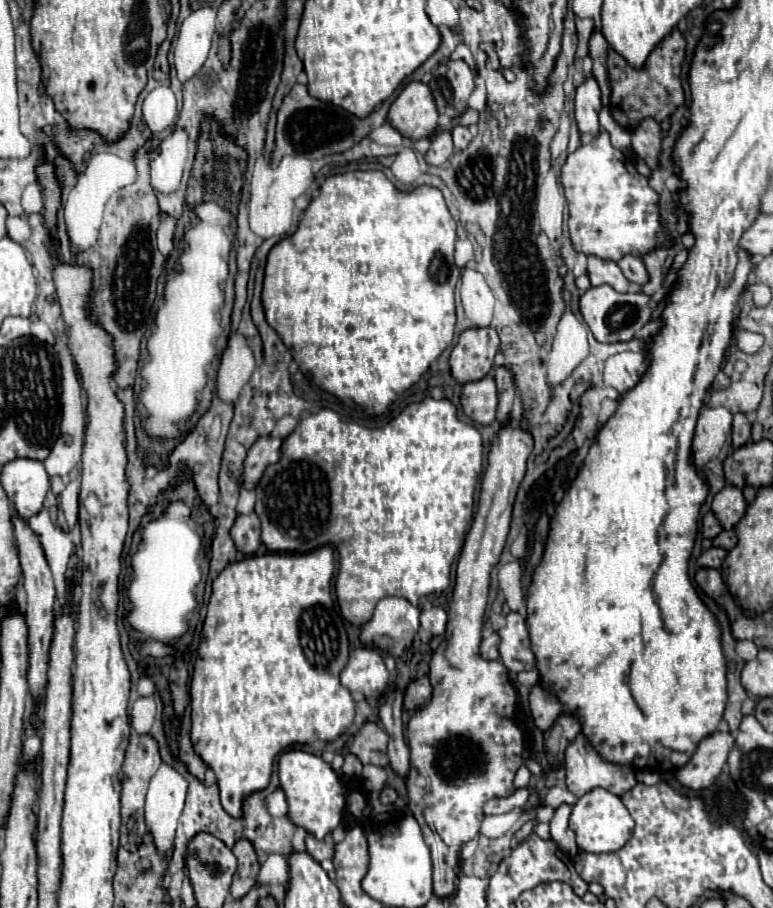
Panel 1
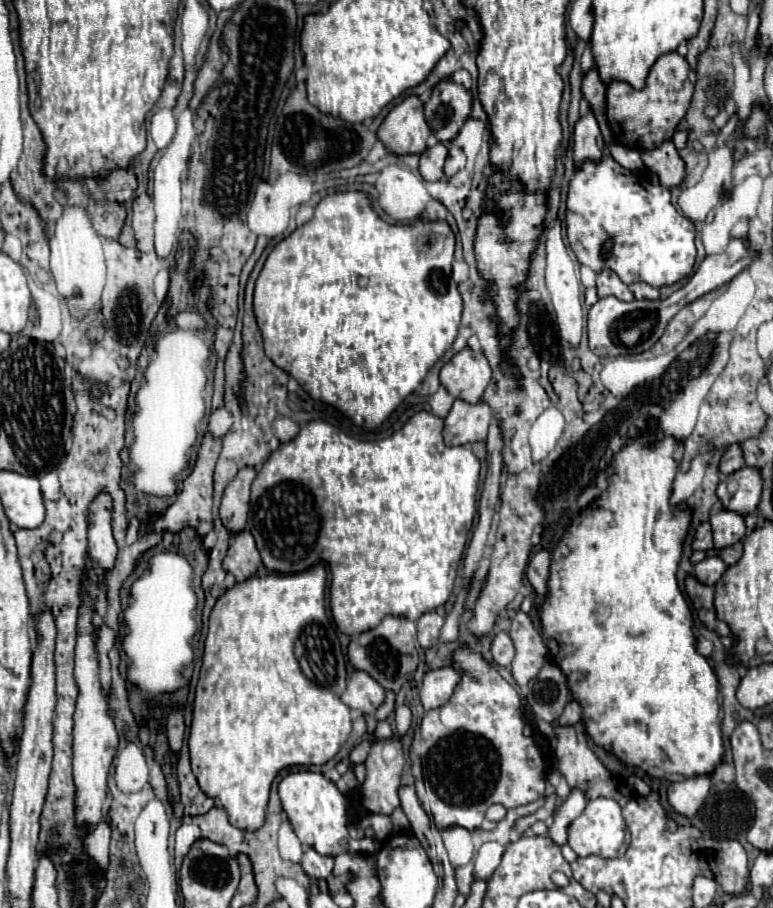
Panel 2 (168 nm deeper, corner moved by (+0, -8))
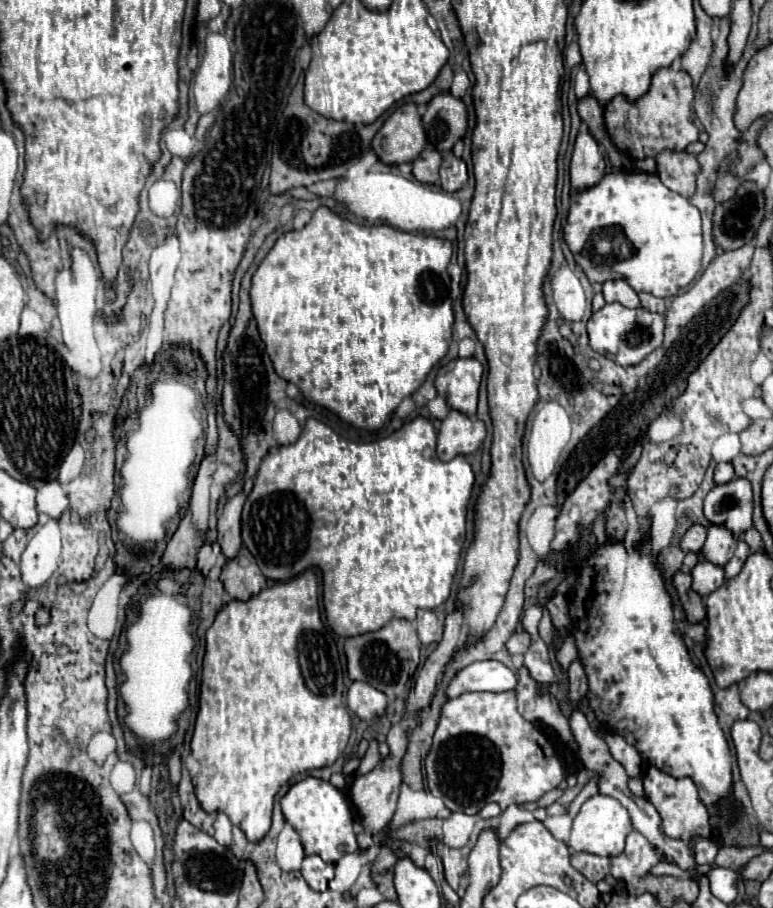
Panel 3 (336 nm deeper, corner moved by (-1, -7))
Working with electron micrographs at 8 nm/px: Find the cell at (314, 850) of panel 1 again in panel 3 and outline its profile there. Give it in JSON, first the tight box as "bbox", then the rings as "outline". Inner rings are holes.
{"bbox":[301,856,327,892],"outline":[[[305,856],[303,866],[301,866],[301,874],[307,880],[309,888],[315,892],[325,892],[327,890],[327,878],[325,878],[325,862],[319,856]]]}

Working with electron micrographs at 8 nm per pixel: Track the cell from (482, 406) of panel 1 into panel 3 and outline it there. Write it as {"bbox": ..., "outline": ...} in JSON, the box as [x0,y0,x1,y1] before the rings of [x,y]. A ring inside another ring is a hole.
{"bbox":[437,410,485,462],"outline":[[[457,410],[441,422],[437,436],[437,456],[447,462],[455,456],[473,454],[485,440],[485,424],[479,418],[469,418]]]}

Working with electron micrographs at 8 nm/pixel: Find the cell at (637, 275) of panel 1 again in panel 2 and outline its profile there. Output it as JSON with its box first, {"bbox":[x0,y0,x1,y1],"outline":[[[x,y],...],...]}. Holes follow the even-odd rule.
{"bbox":[630,283,658,299],"outline":[[[632,283],[630,285],[630,291],[634,293],[636,299],[658,299],[658,289],[654,289],[652,285],[646,285],[646,283]]]}

